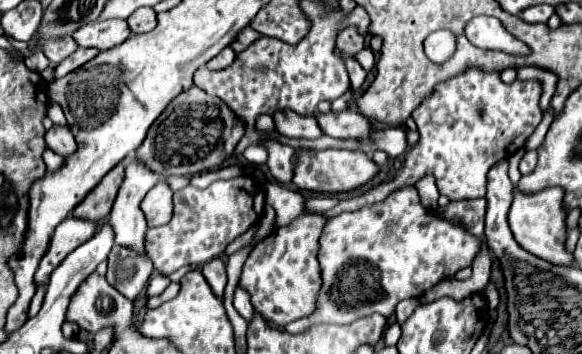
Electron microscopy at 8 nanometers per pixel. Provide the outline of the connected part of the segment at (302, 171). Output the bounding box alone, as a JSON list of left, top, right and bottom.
[293,150,377,192]

